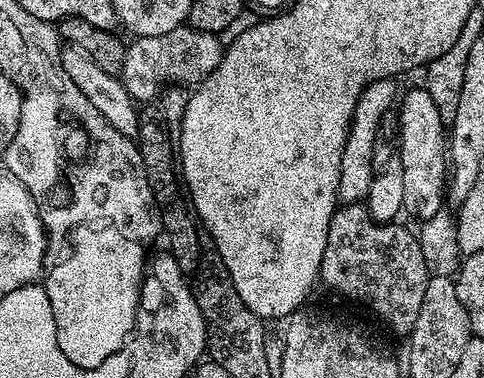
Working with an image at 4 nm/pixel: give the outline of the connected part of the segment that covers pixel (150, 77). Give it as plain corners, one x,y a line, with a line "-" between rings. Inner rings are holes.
191,27
166,31
166,35
136,37
133,45
129,44
125,48
124,66
119,76
133,101
155,102
165,87
171,85
192,87
205,81
224,58
225,46
220,45
220,41
221,38
215,33
198,31

